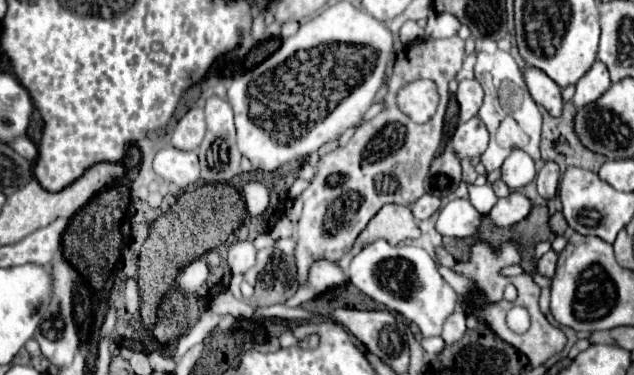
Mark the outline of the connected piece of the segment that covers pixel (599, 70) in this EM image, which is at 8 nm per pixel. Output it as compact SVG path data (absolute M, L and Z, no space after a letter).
M595 62L585 74L583 78L577 82L577 92L573 96L573 104L577 108L595 102L607 88L611 86L609 80L609 72L605 70L603 62Z

